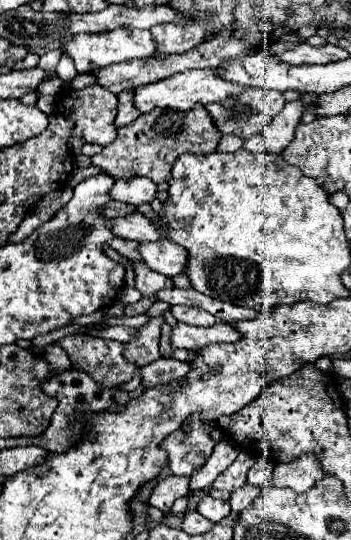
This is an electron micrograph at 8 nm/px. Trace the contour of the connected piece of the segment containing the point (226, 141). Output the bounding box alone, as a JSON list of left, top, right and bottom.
[218,135,244,153]

